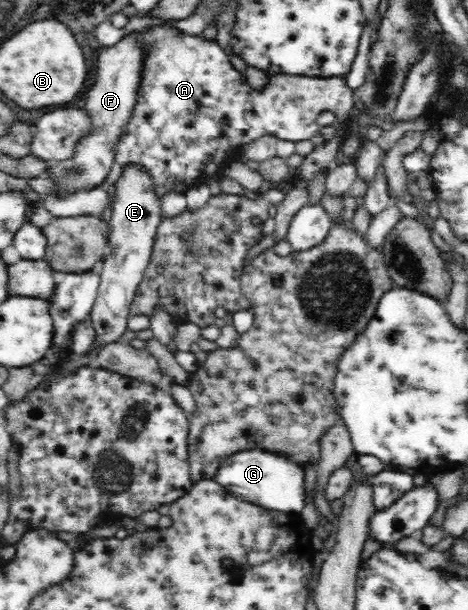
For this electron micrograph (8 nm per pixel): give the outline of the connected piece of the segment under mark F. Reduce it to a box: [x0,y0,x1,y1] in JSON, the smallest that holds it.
[48,35,144,195]

